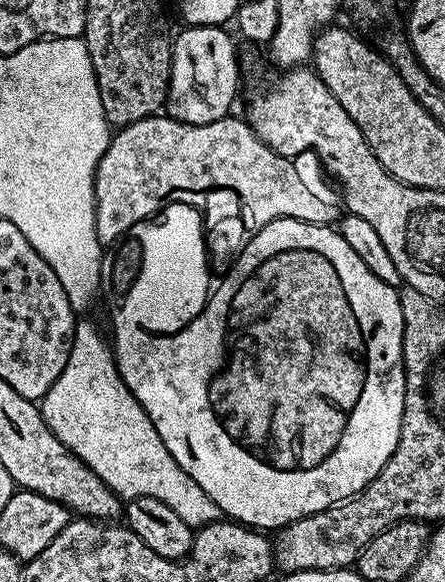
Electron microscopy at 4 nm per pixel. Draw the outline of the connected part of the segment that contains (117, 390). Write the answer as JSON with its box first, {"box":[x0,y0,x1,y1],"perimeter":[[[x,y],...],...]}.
{"box":[40,320,223,529],"perimeter":[[[79,320],[75,324],[68,361],[55,383],[41,398],[40,406],[52,434],[72,454],[80,457],[80,461],[84,461],[84,465],[88,465],[88,469],[92,469],[92,473],[96,473],[96,477],[100,477],[100,481],[104,481],[104,485],[108,485],[108,489],[112,489],[119,499],[129,501],[136,497],[156,497],[156,501],[164,501],[168,509],[175,511],[180,521],[195,529],[223,518],[216,501],[212,501],[212,497],[208,497],[208,493],[204,493],[204,489],[200,489],[200,485],[196,485],[196,481],[192,481],[192,477],[176,465],[172,453],[168,453],[164,441],[160,441],[156,425],[152,425],[146,410],[124,385],[109,342],[104,341],[92,322]]]}

